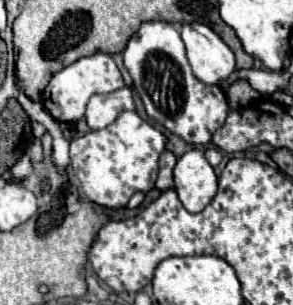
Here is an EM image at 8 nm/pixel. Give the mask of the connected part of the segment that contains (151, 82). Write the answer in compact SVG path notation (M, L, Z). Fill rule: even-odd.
M164 21L144 23L128 41L122 57L128 73L134 79L134 89L138 91L146 113L162 123L168 131L176 133L190 145L206 145L212 139L214 131L224 125L230 111L226 95L218 85L208 87L192 75L176 25Z

